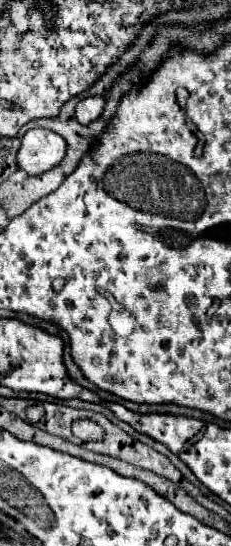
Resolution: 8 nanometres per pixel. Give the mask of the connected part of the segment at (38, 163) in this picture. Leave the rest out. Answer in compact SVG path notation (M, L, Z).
M35 128L21 138L17 164L29 176L37 176L57 166L65 156L65 140L51 130Z

